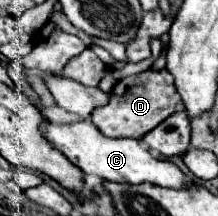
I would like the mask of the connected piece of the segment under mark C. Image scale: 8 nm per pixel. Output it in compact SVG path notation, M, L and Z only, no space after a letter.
M79 121L69 125L45 125L45 137L85 175L97 175L115 183L155 183L161 187L185 189L191 179L169 159L157 159L137 139L111 139L105 137L91 121Z

